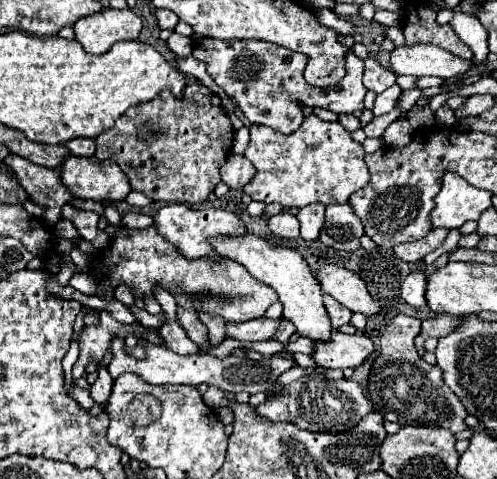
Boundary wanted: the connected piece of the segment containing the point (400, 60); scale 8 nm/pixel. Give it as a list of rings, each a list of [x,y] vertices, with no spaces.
[[[402,45],[390,53],[390,69],[396,75],[438,75],[438,77],[458,77],[472,67],[472,61],[462,61],[460,57],[448,53],[434,45]]]

